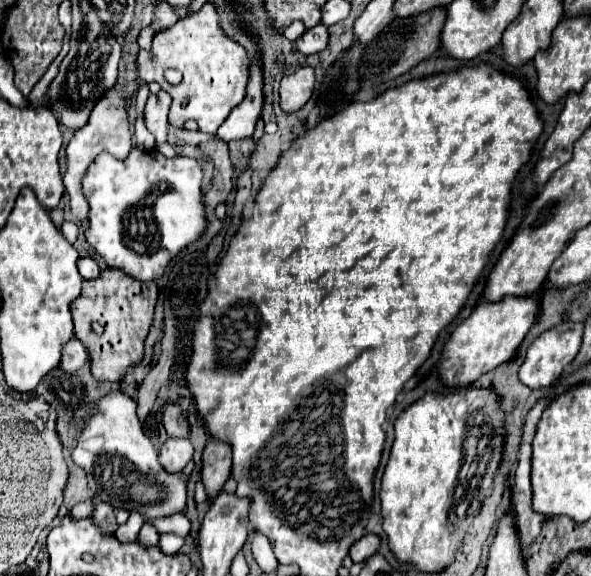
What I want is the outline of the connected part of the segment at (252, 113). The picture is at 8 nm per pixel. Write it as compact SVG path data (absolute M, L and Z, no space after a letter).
M257 47L257 55L249 63L249 83L245 99L231 111L229 119L219 127L217 137L223 141L245 139L255 131L255 123L261 115L263 107L263 57L261 47Z

